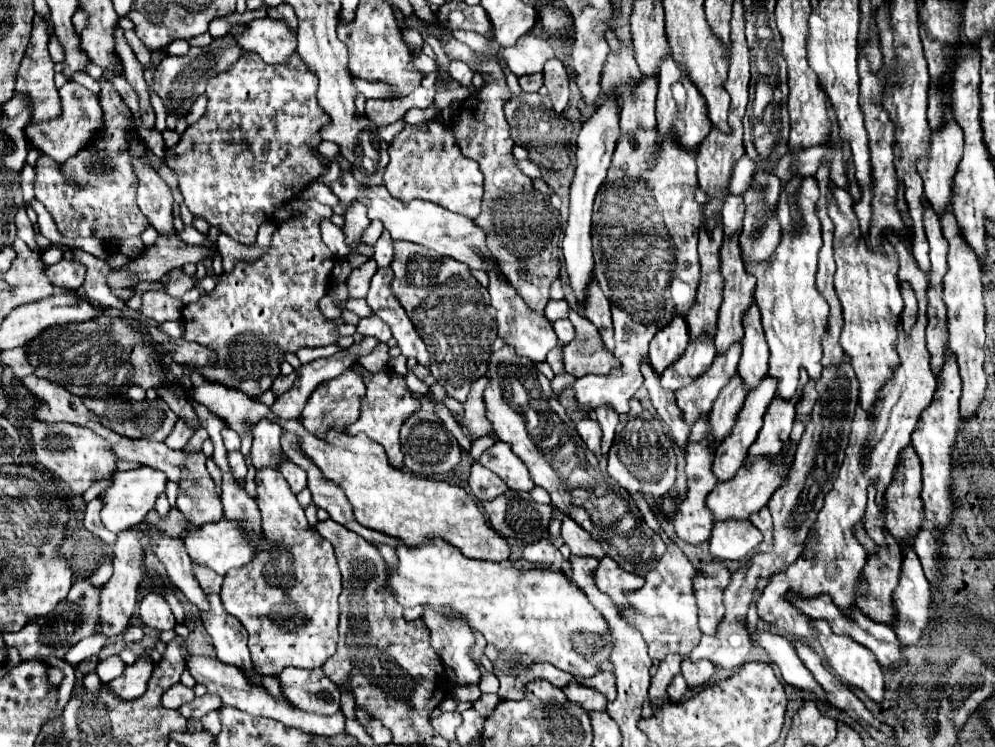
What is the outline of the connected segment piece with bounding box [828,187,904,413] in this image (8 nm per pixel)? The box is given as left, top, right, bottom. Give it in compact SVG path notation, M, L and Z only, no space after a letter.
M836 187L834 193L828 193L828 213L836 225L834 231L834 259L836 275L834 287L842 303L844 329L840 335L840 345L850 359L850 365L858 379L858 403L864 411L872 413L878 401L880 389L892 379L894 369L900 365L896 351L898 345L898 321L902 313L902 295L898 287L898 257L892 245L886 241L886 257L874 253L866 247L864 235L858 225L858 217L852 209L854 199L846 189Z

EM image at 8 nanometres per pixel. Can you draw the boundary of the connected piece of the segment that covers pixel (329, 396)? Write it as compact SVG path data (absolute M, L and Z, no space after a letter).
M346 369L342 375L320 383L312 391L312 395L302 411L302 423L306 425L306 429L310 429L310 433L326 433L326 429L344 431L346 425L354 423L358 419L358 413L362 407L362 397L364 397L364 381L362 379L364 377L360 371Z

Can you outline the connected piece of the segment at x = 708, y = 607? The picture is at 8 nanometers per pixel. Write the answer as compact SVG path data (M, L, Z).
M708 563L698 569L698 577L694 579L694 595L698 601L698 627L704 635L716 635L718 625L724 619L724 605L722 605L722 593L724 587L730 583L730 571L722 563Z

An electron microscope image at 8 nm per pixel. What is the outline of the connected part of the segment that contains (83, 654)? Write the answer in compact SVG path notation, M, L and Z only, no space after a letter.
M92 635L92 637L88 637L88 639L82 639L82 641L78 641L68 653L66 653L66 657L64 657L64 661L66 663L70 663L70 661L84 661L84 659L90 659L90 657L94 657L94 655L98 655L98 651L104 647L104 643L106 643L106 635Z

